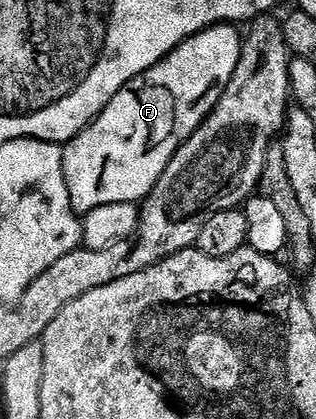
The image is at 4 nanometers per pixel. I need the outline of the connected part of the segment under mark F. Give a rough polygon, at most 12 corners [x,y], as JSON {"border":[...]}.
{"border":[[218,23],[64,144],[74,211],[140,204],[227,89]]}

